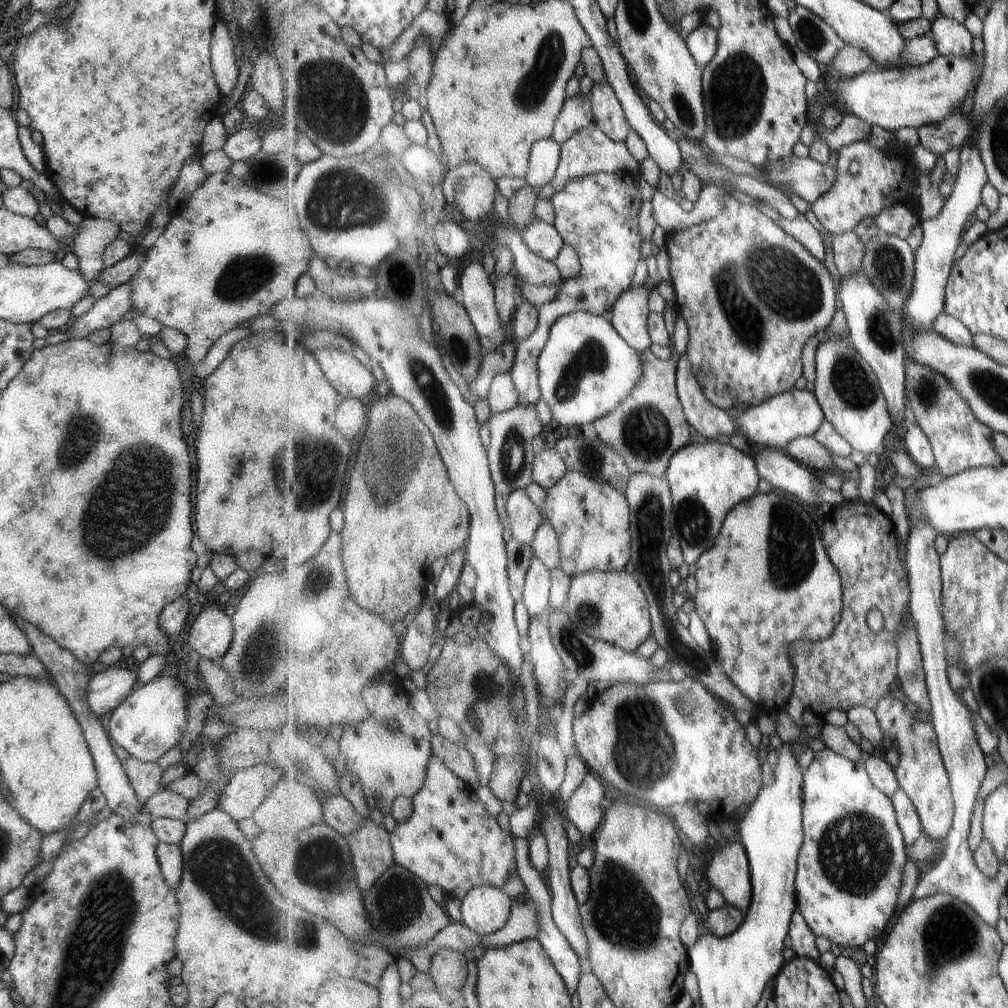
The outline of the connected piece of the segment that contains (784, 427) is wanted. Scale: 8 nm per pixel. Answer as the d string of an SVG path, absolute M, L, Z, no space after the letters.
M795 388L771 398L768 402L763 402L760 406L749 407L736 420L741 430L745 432L750 445L755 448L763 446L775 448L784 453L791 440L813 437L826 419L814 392Z

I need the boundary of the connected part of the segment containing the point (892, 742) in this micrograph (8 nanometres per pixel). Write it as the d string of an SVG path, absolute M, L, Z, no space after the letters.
M891 696L879 700L875 714L889 746L895 748L900 757L893 767L900 789L911 798L925 832L933 838L946 838L954 824L956 805L934 725L926 720L917 720L911 710L905 709L905 702Z

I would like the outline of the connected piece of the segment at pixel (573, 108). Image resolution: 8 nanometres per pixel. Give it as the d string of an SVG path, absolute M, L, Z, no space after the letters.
M578 93L566 101L562 115L555 122L552 139L563 145L579 130L583 130L583 128L587 128L587 126L591 126L594 123L591 94L583 96L583 94Z

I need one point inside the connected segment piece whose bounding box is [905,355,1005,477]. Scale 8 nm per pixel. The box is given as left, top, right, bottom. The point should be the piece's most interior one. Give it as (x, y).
(961, 442)

